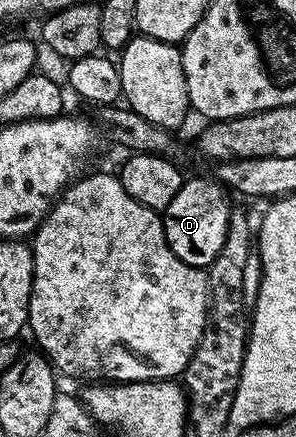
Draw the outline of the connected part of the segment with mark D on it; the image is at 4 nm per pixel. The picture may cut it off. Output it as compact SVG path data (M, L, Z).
M212 177L186 178L179 193L175 193L171 205L167 205L163 213L167 245L171 253L175 253L175 257L179 257L179 261L183 261L188 267L207 269L215 261L215 257L219 257L219 249L223 249L229 224L231 204L228 197L230 198L226 188Z

